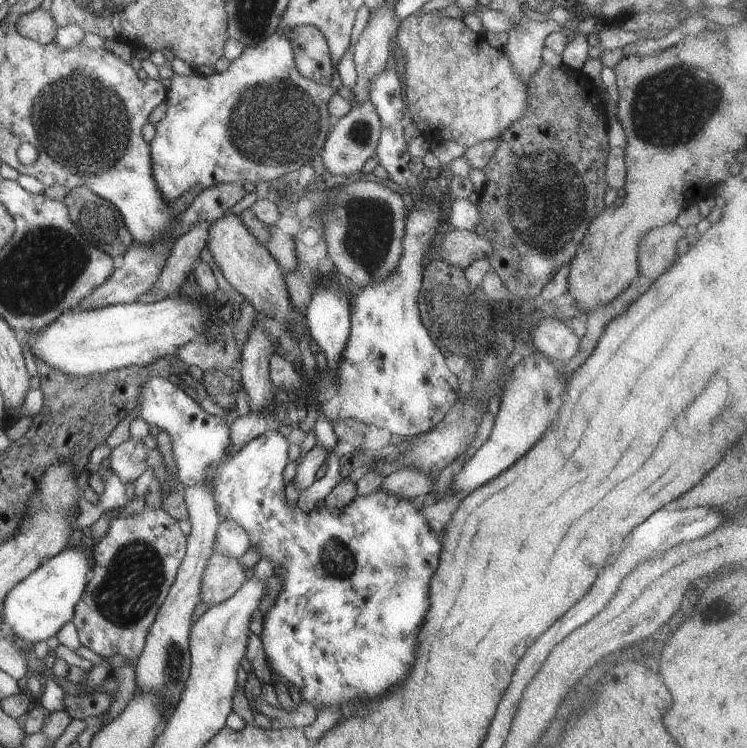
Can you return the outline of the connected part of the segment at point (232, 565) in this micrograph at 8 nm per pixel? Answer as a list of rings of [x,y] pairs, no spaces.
[[[213,550],[202,576],[200,601],[211,607],[228,600],[244,584],[246,570],[236,558]]]

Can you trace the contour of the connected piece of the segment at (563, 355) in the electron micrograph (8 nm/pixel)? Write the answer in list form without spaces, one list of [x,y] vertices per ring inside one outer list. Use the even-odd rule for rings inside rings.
[[[548,316],[538,322],[534,334],[535,350],[546,357],[556,358],[559,363],[568,363],[570,358],[579,351],[581,338],[562,321]]]

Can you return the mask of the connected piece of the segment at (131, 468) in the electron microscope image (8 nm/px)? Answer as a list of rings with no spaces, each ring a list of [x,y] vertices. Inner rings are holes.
[[[130,437],[111,450],[111,469],[124,484],[134,482],[148,468],[148,451],[142,440]]]

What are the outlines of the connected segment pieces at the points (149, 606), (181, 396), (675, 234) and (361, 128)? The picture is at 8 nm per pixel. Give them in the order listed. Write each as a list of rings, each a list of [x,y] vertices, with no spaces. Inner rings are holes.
[[[145,506],[140,514],[114,517],[106,536],[92,548],[94,564],[90,582],[76,604],[73,619],[82,646],[90,648],[95,654],[109,659],[116,654],[126,659],[136,659],[142,652],[149,633],[149,628],[156,620],[158,610],[170,592],[176,580],[178,568],[184,558],[187,547],[187,536],[166,510]]]
[[[162,377],[150,378],[141,387],[138,416],[150,425],[155,424],[170,435],[172,452],[178,468],[176,474],[183,487],[194,486],[200,484],[200,482],[210,482],[214,502],[216,502],[216,512],[224,516],[224,520],[236,522],[238,526],[242,526],[244,532],[250,538],[250,548],[259,552],[261,554],[260,558],[266,558],[273,563],[274,574],[282,578],[282,589],[271,609],[263,616],[262,633],[260,635],[266,660],[270,671],[272,671],[271,674],[274,674],[278,681],[282,682],[288,690],[293,687],[300,689],[302,700],[311,703],[318,711],[324,707],[332,707],[334,704],[344,702],[342,698],[374,698],[374,696],[382,694],[382,690],[392,686],[394,682],[402,680],[408,674],[408,670],[410,670],[410,666],[414,662],[416,634],[418,634],[420,624],[424,620],[424,614],[428,610],[428,586],[430,586],[432,574],[436,572],[438,554],[440,554],[440,541],[435,535],[432,535],[428,520],[424,518],[424,514],[420,512],[413,500],[400,498],[400,496],[390,494],[390,492],[380,488],[376,492],[368,494],[368,496],[356,496],[348,506],[344,506],[344,510],[336,512],[328,510],[325,506],[315,506],[311,512],[304,514],[304,510],[300,510],[298,506],[292,508],[288,504],[288,498],[286,498],[283,471],[289,463],[289,443],[288,439],[282,436],[275,426],[247,442],[244,448],[238,448],[236,452],[232,452],[230,450],[232,448],[230,446],[230,426],[220,417],[207,413],[180,385],[176,384],[176,381]]]
[[[670,223],[656,226],[646,232],[638,248],[638,272],[652,282],[672,266],[676,255],[676,246],[686,235],[684,227]]]
[[[372,101],[364,102],[364,106],[352,107],[346,116],[334,121],[325,140],[320,152],[325,170],[334,176],[348,176],[349,179],[360,177],[366,160],[376,154],[380,136],[381,118]]]

